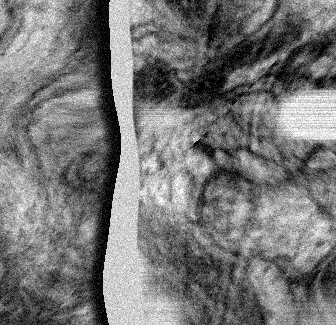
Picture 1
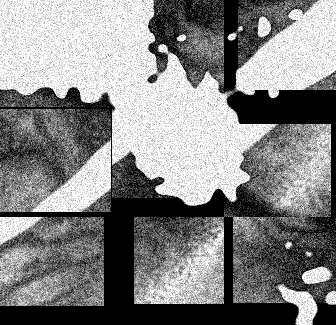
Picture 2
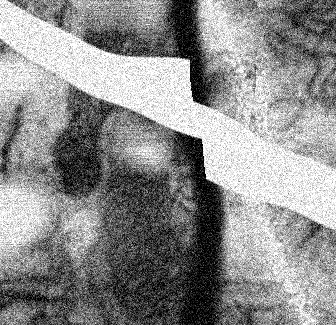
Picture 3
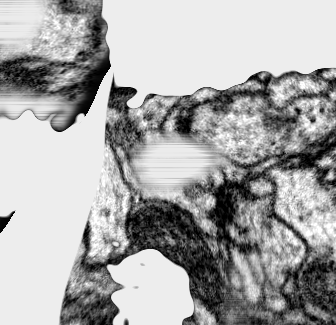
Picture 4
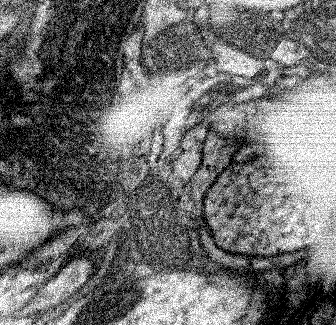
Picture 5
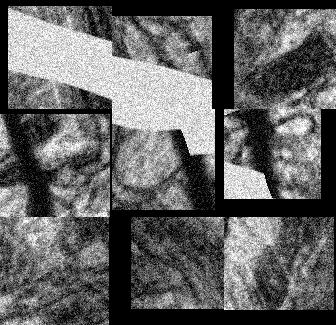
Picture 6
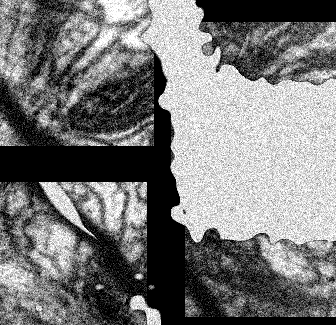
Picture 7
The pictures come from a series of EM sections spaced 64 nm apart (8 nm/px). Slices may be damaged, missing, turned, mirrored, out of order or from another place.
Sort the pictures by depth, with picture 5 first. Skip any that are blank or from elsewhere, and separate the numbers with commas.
5, 2, 3, 6, 1, 7, 4

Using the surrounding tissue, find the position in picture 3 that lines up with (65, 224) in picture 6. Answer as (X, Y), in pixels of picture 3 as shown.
(102, 234)

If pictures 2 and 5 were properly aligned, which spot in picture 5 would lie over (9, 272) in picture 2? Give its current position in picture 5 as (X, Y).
(0, 302)

